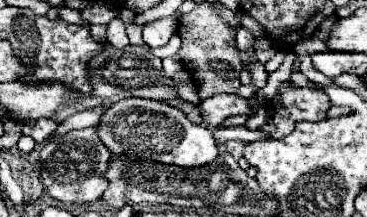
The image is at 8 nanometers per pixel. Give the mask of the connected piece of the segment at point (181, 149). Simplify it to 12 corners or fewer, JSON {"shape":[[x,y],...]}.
{"shape":[[146,98],[108,104],[114,156],[192,168],[218,154],[210,128]]}

